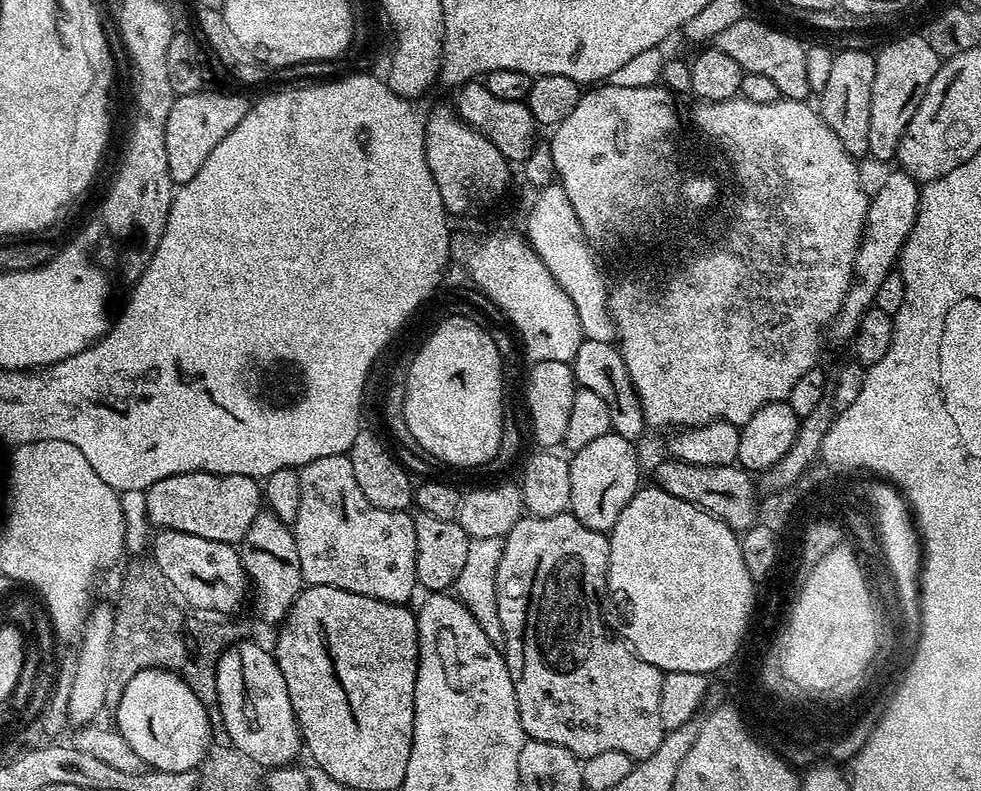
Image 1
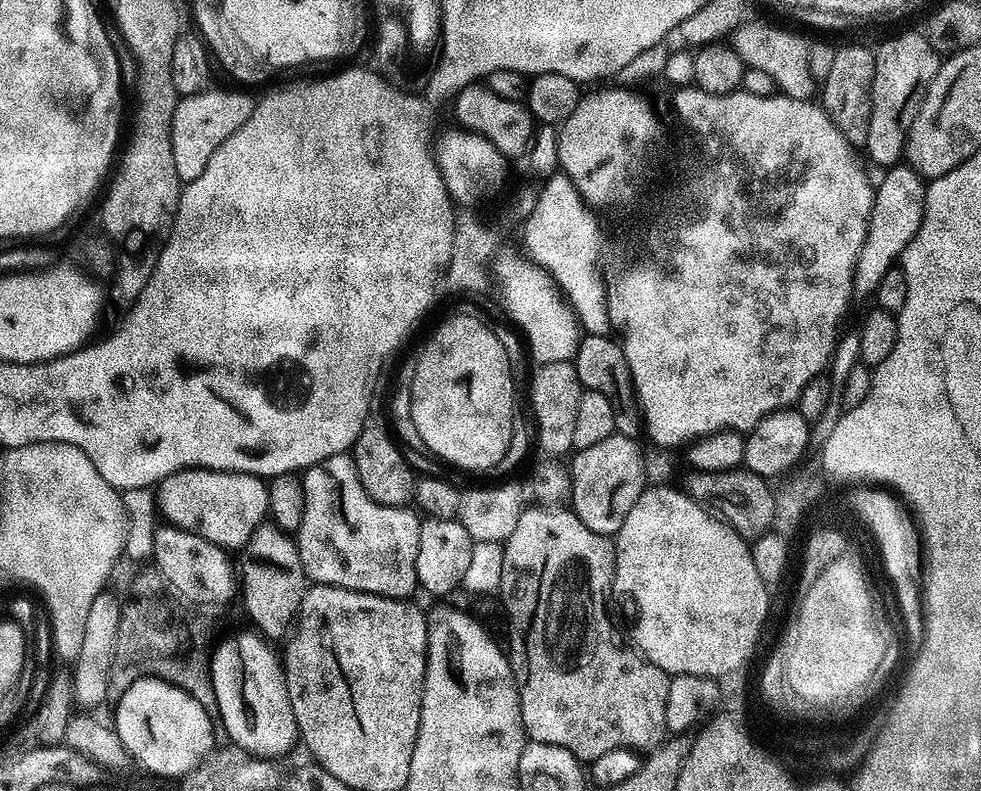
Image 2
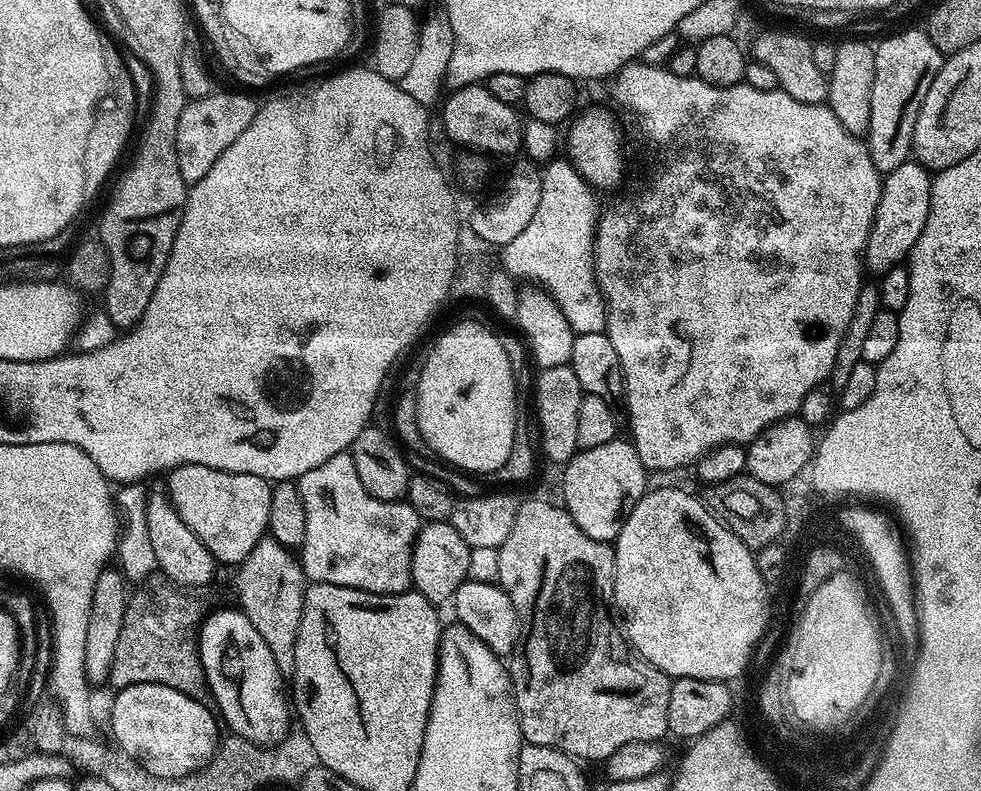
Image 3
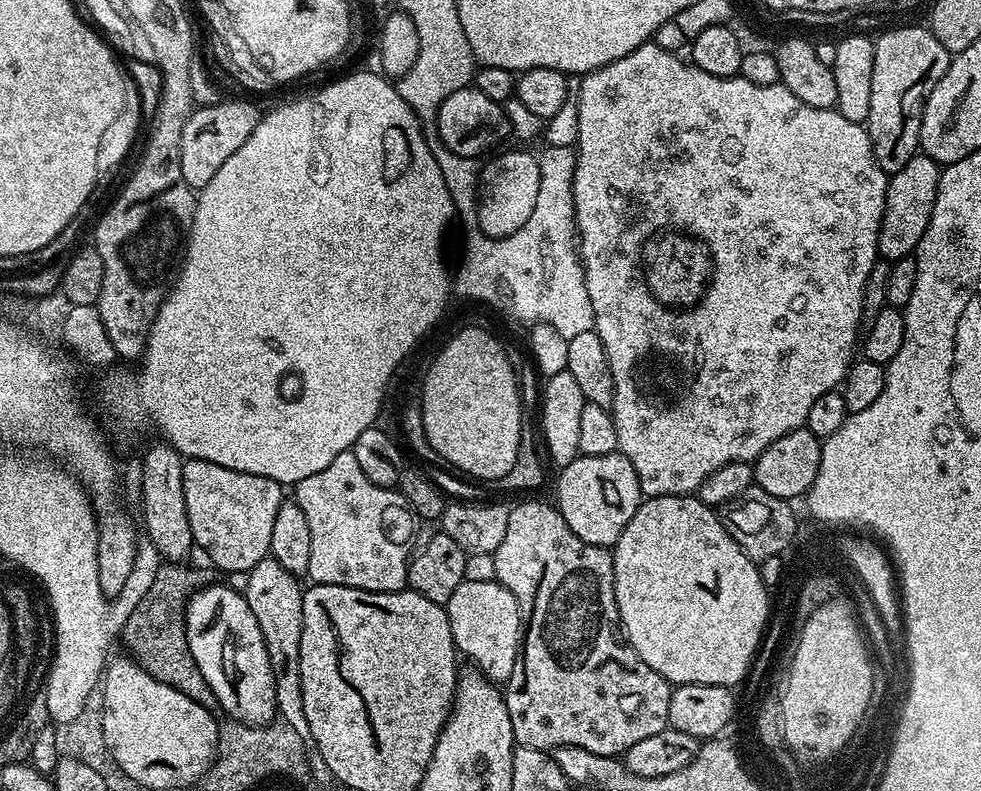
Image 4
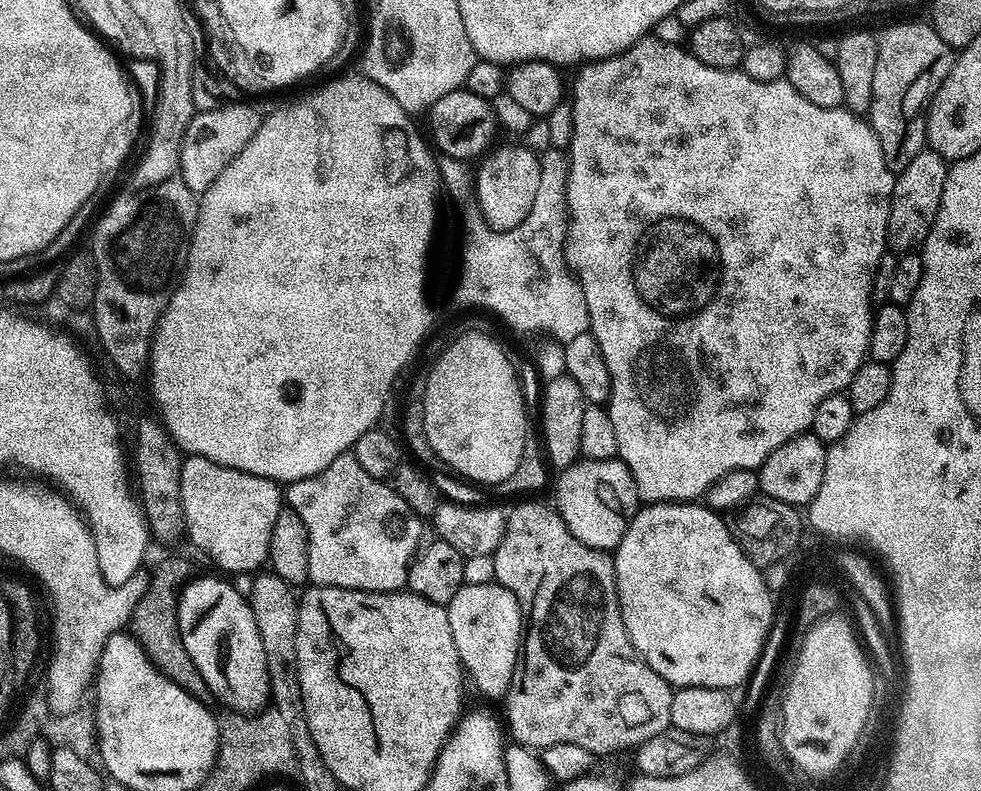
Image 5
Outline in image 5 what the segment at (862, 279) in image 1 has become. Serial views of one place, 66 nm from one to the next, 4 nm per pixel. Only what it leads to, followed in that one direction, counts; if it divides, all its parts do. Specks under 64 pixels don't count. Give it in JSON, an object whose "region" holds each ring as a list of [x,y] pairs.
{"region":[[[925,150],[919,152],[914,162],[910,162],[910,166],[906,166],[906,170],[896,176],[888,223],[888,243],[893,249],[916,250],[923,245],[928,226],[934,222],[940,209],[942,186],[946,186],[948,165],[949,161],[944,160],[937,152]]]}

